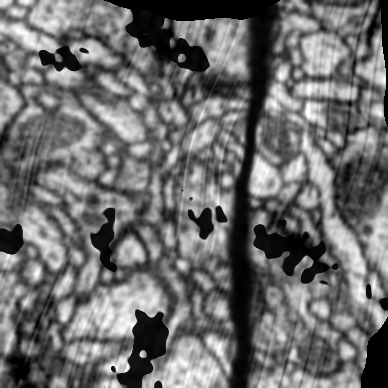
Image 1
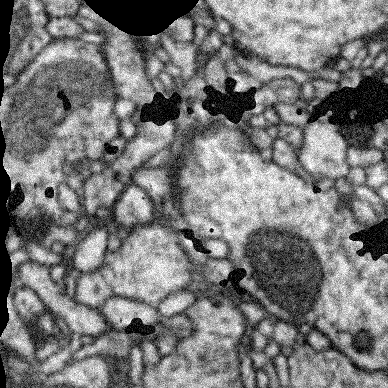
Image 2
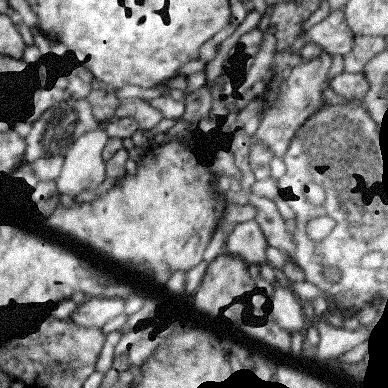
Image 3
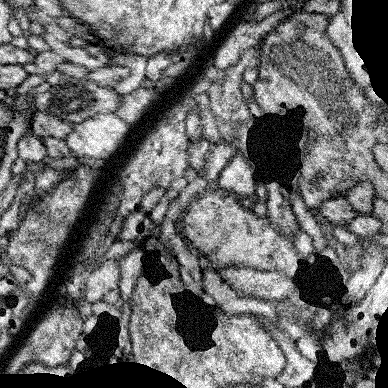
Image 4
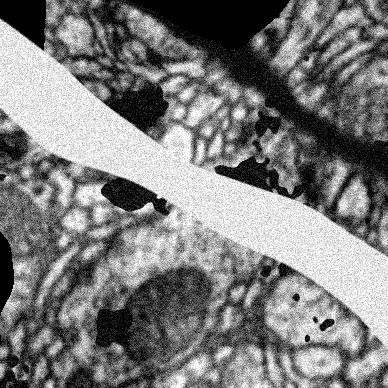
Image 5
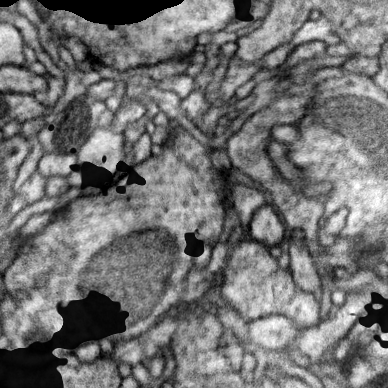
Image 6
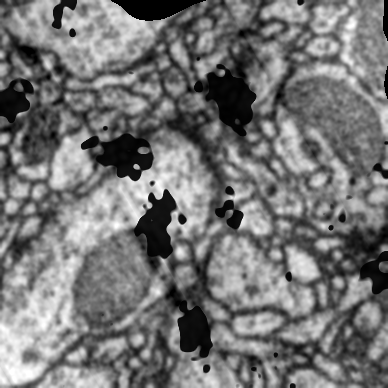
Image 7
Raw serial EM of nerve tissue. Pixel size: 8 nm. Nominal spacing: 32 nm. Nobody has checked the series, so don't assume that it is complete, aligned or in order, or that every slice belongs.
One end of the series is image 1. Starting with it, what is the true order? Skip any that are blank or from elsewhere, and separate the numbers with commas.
1, 4, 5, 6, 2, 7, 3

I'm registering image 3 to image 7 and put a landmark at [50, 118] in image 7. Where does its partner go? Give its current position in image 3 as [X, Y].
[70, 115]

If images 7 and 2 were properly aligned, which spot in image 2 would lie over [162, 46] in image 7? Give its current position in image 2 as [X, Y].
[227, 38]

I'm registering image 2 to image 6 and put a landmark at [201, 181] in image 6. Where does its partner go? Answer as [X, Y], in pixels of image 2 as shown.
[207, 179]

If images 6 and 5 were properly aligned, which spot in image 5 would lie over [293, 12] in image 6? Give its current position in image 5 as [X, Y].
[321, 10]

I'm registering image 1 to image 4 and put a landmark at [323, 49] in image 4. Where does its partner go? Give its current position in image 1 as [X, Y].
[23, 119]

